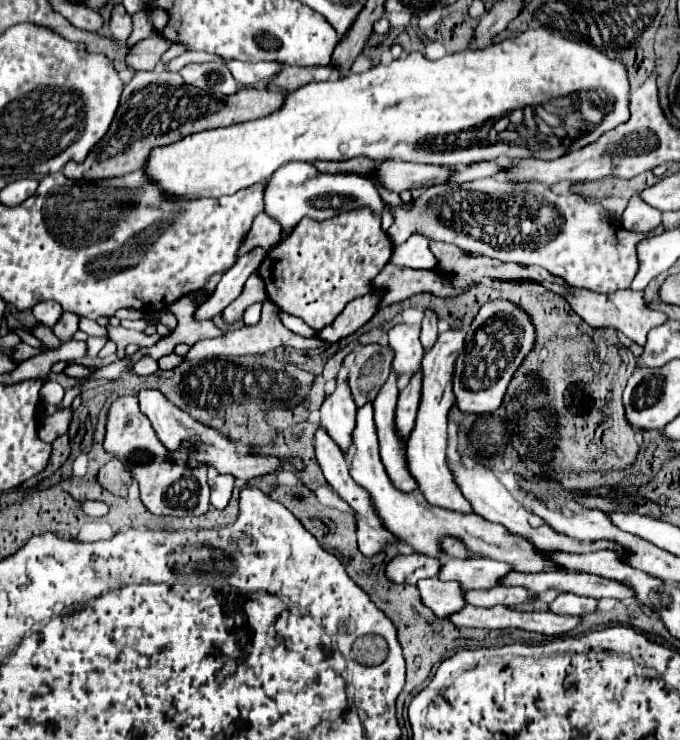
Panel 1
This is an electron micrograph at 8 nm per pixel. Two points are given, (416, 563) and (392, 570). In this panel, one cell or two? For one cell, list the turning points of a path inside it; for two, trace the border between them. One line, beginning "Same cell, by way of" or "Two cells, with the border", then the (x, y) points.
Same cell, by way of (404, 566)

